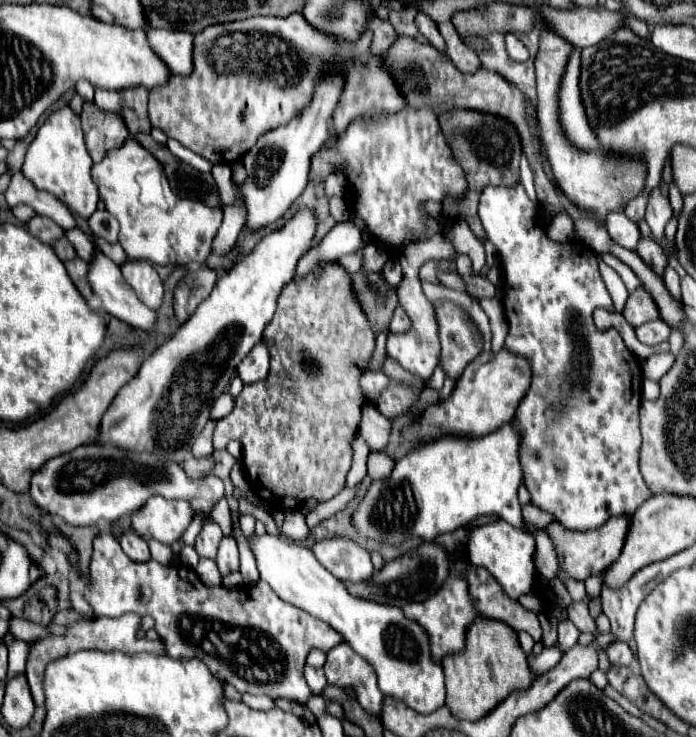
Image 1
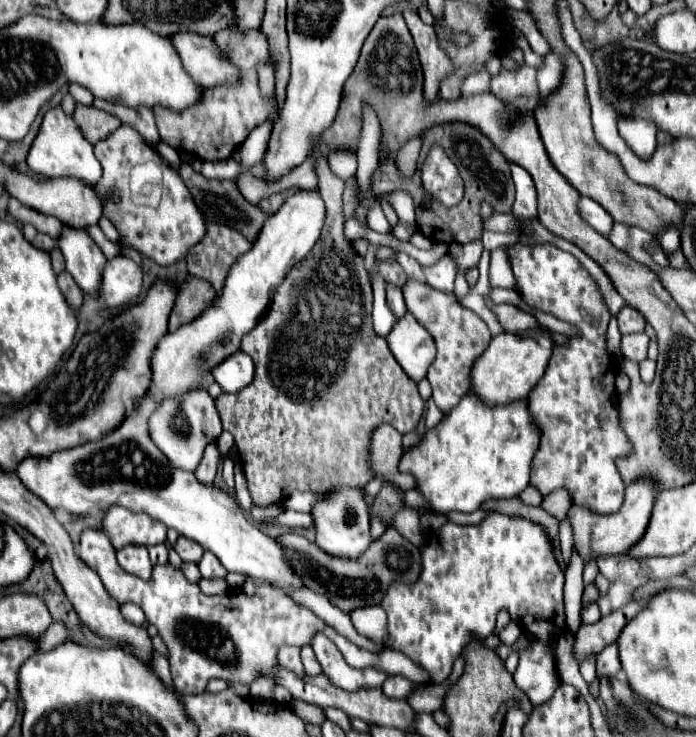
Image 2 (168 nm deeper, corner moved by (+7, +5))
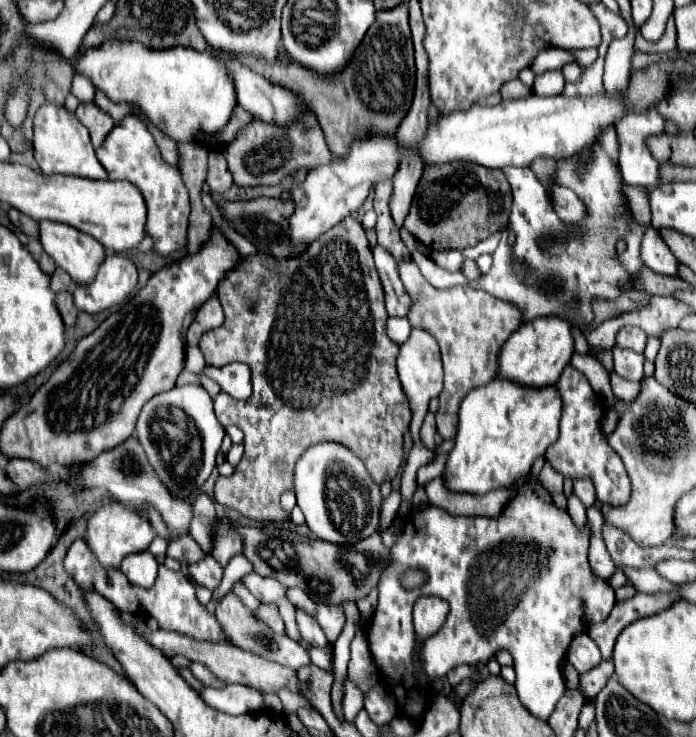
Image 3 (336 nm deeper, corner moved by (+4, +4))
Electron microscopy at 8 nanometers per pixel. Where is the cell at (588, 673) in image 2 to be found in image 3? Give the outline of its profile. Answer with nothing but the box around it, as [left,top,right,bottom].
[566,634,602,674]

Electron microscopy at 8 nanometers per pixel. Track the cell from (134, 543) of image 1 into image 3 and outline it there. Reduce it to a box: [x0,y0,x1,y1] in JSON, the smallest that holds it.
[120,550,158,588]

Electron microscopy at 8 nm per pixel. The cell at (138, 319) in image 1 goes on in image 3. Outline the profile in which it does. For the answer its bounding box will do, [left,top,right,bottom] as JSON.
[40,220,106,284]

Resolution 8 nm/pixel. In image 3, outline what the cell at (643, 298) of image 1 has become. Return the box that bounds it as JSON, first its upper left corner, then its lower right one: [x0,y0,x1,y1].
[616,326,646,352]

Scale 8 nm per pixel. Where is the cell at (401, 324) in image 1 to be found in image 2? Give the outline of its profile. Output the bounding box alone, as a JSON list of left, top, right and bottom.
[387,285,407,319]

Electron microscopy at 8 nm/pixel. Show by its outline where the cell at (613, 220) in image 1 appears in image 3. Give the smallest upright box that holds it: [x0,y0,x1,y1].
[550,186,588,224]

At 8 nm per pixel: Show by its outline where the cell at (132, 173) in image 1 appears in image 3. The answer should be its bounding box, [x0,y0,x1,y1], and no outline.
[96,116,190,256]

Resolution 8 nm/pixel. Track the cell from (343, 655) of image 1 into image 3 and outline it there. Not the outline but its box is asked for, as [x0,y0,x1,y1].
[296,612,330,648]

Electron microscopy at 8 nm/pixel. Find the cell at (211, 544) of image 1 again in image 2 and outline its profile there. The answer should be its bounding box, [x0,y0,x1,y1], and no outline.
[173,537,203,563]

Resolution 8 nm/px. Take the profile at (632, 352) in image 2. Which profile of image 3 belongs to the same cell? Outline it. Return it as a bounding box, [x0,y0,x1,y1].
[612,346,644,380]

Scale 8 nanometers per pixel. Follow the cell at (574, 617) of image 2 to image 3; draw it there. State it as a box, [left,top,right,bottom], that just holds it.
[568,496,588,528]

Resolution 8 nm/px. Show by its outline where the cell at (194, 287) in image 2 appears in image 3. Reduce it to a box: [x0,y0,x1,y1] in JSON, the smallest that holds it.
[186,298,224,346]

